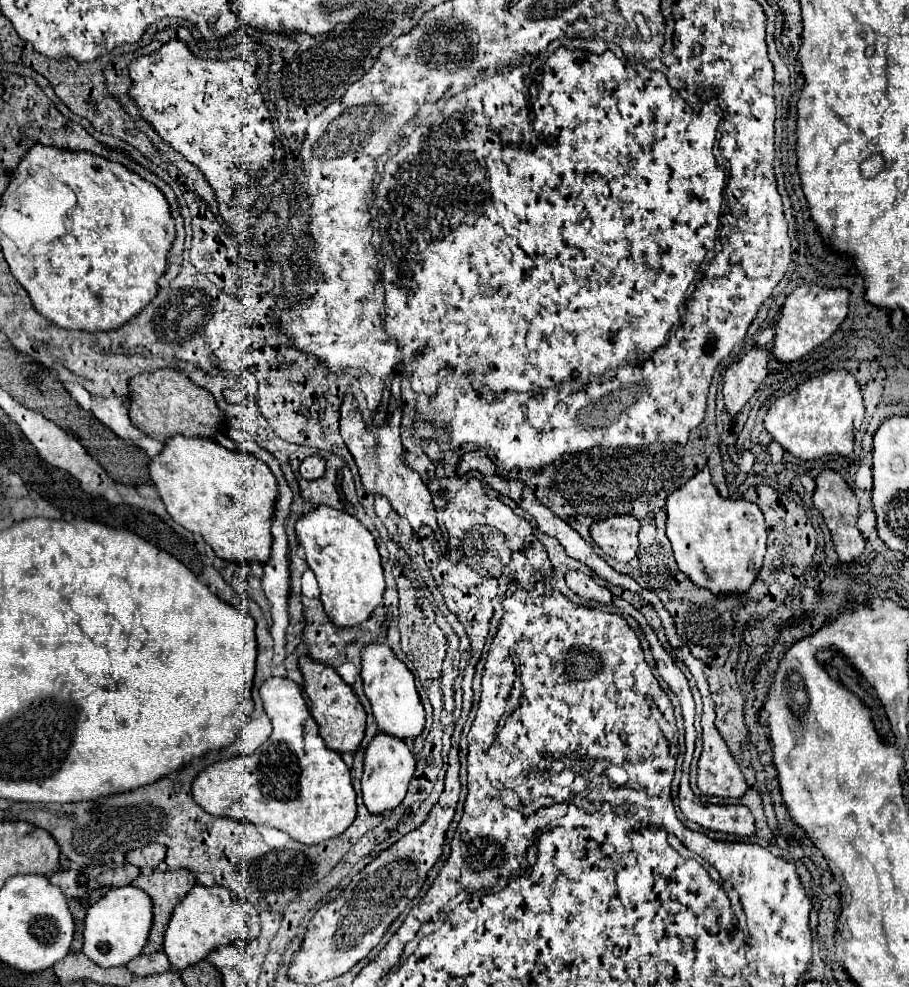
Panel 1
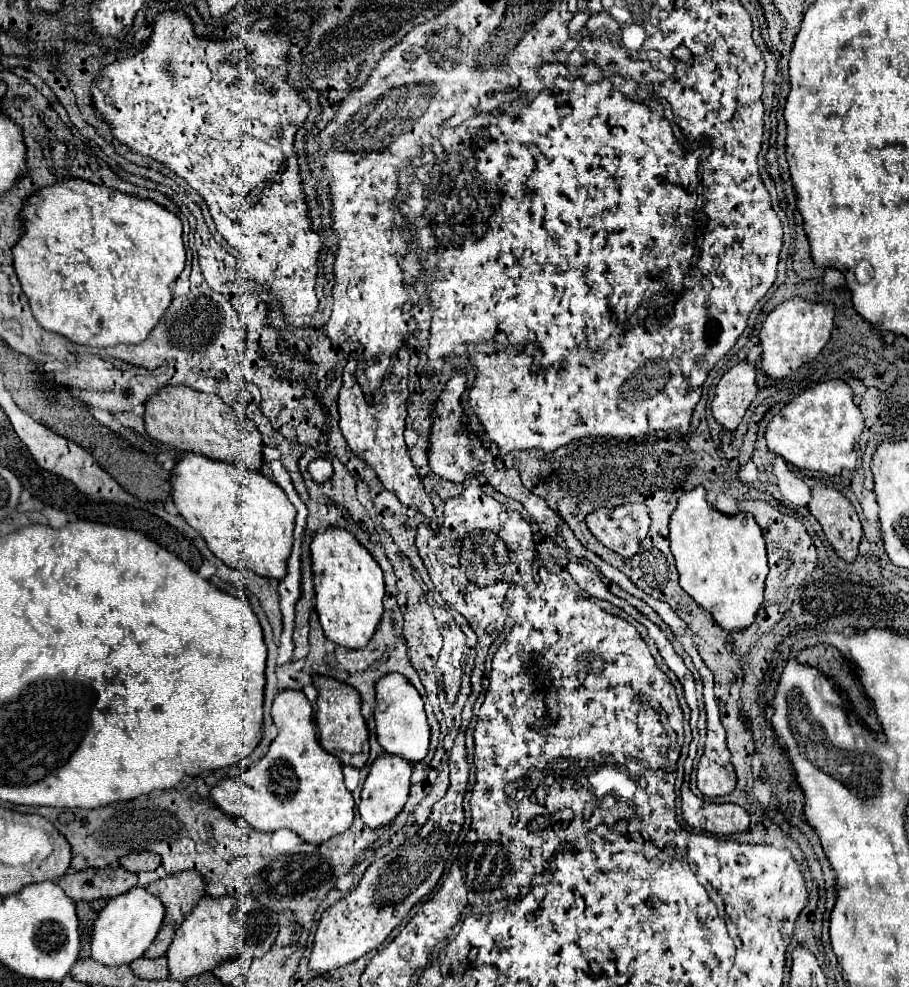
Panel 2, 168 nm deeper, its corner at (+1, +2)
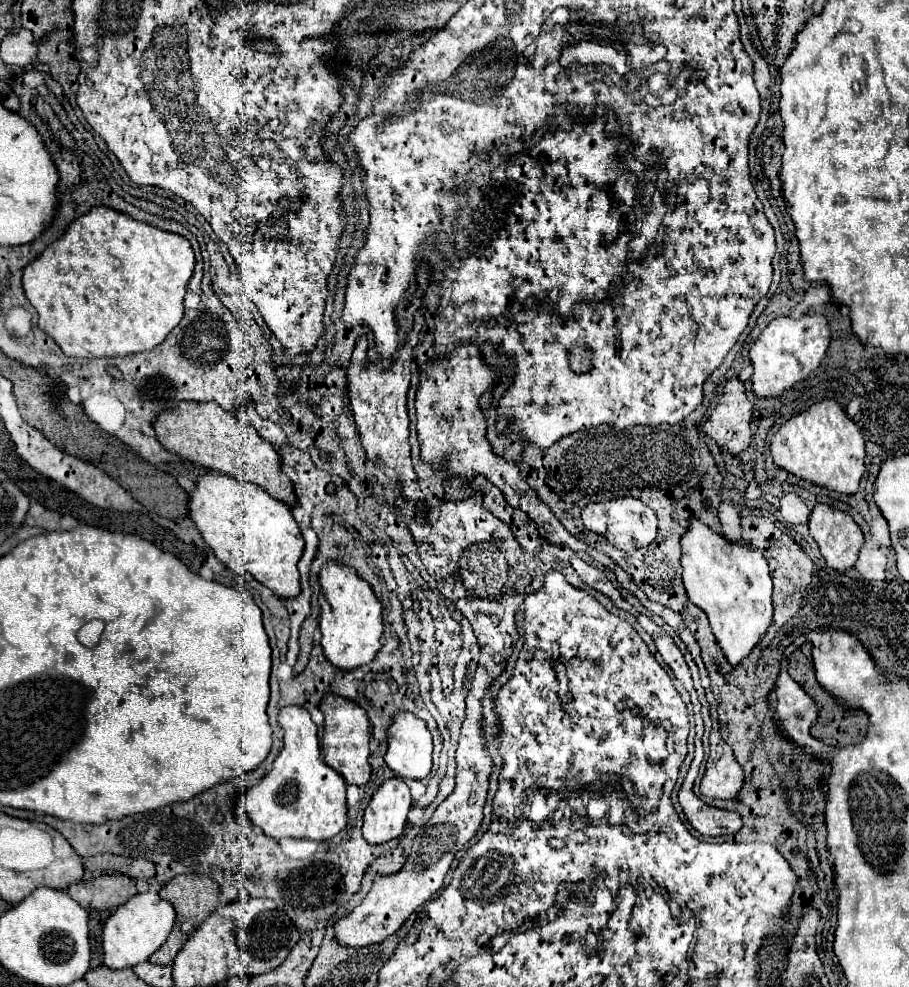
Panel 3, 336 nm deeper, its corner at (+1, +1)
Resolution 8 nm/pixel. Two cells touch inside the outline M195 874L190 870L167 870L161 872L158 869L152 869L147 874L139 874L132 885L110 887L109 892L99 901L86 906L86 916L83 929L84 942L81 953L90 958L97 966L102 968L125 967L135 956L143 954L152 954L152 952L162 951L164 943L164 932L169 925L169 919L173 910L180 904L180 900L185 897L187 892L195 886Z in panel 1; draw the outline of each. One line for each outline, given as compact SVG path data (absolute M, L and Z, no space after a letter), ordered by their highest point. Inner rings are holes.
M152 869L147 874L139 874L133 880L132 886L143 890L152 900L153 921L147 943L142 948L143 954L162 951L164 932L173 910L195 886L195 878L195 874L186 869L167 872Z
M127 885L110 888L109 892L99 901L86 906L83 929L84 942L80 952L102 968L125 967L131 959L135 959L135 956L140 956L144 944L147 943L153 921L152 900L148 894L136 886Z

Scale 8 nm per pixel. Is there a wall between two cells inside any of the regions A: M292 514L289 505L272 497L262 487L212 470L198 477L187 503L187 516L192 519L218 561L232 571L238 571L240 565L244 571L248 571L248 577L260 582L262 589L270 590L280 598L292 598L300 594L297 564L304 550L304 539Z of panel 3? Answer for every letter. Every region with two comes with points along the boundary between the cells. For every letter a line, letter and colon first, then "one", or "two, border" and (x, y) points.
A: one

